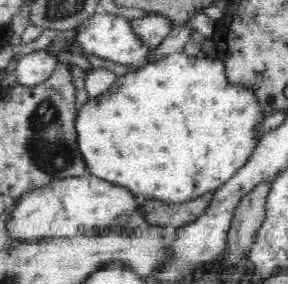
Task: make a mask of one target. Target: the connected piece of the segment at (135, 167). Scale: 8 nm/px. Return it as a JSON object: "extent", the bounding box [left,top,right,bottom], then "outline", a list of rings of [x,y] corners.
{"extent":[77,53,266,202],"outline":[[[172,53],[163,56],[159,61],[141,66],[134,72],[130,71],[118,77],[109,86],[109,90],[96,97],[88,99],[84,105],[79,104],[77,130],[78,145],[86,159],[88,168],[93,175],[100,179],[108,179],[111,183],[128,187],[128,190],[141,199],[170,200],[170,202],[187,202],[189,199],[198,198],[205,193],[217,191],[224,183],[227,183],[246,163],[250,162],[252,155],[256,152],[258,139],[262,137],[262,125],[266,119],[266,105],[261,105],[260,98],[254,88],[244,86],[244,84],[230,82],[226,64],[224,60],[215,57],[206,57],[201,53],[197,55],[186,55],[182,53]]]}

